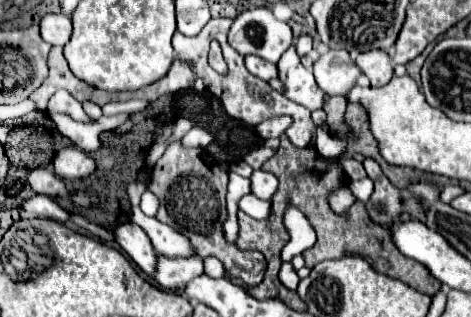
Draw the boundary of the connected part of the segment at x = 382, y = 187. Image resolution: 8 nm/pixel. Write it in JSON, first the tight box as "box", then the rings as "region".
{"box":[364,158,404,226],"region":[[[366,158],[364,168],[366,168],[368,178],[374,182],[374,192],[366,202],[368,216],[376,224],[392,226],[400,218],[400,214],[404,212],[400,190],[390,184],[390,180],[382,174],[380,166],[374,160]]]}

